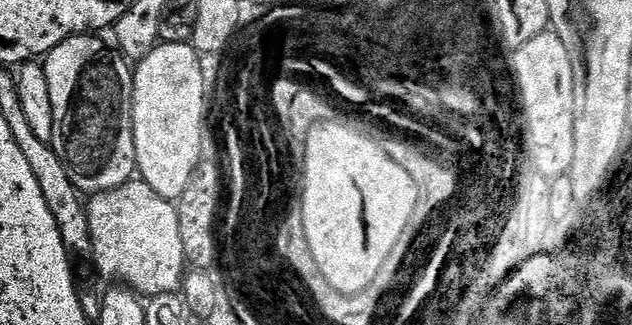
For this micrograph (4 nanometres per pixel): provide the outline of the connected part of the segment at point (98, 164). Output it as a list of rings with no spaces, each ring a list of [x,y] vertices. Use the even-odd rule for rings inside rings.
[[[94,34],[85,36],[70,36],[64,42],[60,42],[60,46],[56,46],[44,57],[46,73],[48,74],[48,91],[52,97],[52,138],[49,145],[60,158],[60,162],[64,162],[64,166],[68,170],[68,174],[74,180],[78,191],[83,194],[93,194],[96,192],[107,192],[108,190],[116,190],[120,186],[124,186],[130,180],[135,179],[138,163],[136,162],[136,146],[134,145],[134,127],[132,126],[132,98],[134,97],[134,73],[131,65],[113,47],[106,48],[106,44]]]

